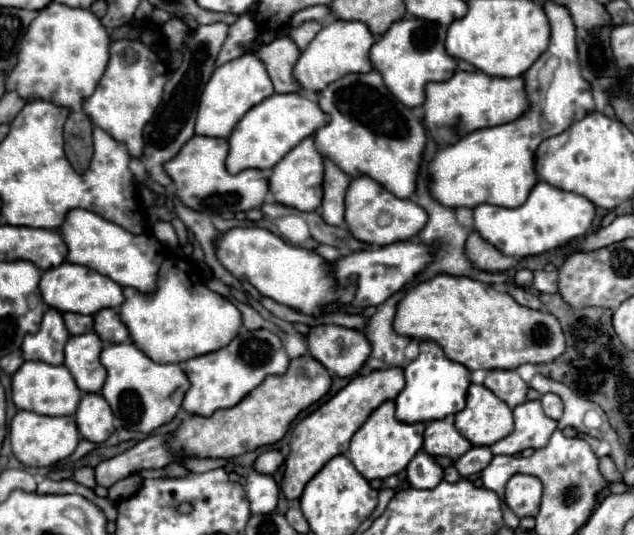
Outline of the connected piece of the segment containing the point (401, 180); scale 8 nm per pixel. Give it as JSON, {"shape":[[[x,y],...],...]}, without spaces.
{"shape":[[[380,72],[348,74],[328,84],[318,94],[318,104],[330,116],[330,122],[314,134],[316,148],[324,158],[334,160],[350,178],[370,176],[378,180],[398,198],[410,198],[416,192],[426,128],[410,108],[388,92]]]}

